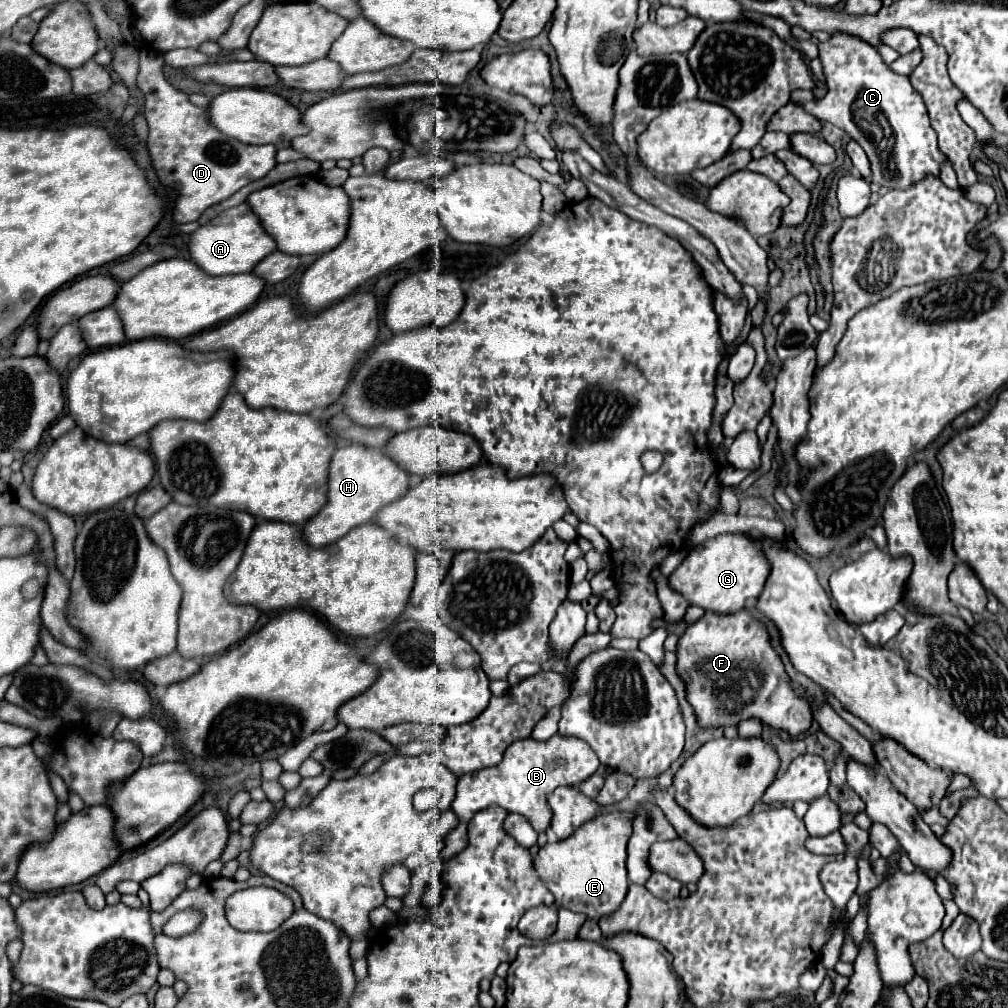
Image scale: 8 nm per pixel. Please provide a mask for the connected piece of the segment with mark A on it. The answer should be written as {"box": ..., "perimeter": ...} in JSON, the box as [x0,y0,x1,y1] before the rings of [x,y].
{"box":[190,203,276,277],"perimeter":[[[248,203],[222,211],[218,217],[214,217],[214,221],[200,227],[190,237],[192,261],[198,263],[198,267],[212,277],[252,271],[254,265],[258,265],[258,261],[262,261],[272,251],[276,251],[276,241],[260,225],[260,219]]]}

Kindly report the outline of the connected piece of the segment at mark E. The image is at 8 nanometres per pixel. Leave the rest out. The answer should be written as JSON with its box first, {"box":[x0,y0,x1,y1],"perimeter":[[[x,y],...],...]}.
{"box":[532,813,634,921],"perimeter":[[[634,813],[596,815],[568,839],[540,847],[532,863],[560,907],[584,913],[588,919],[596,921],[618,909],[628,891],[626,843],[630,839],[630,817],[634,817]]]}

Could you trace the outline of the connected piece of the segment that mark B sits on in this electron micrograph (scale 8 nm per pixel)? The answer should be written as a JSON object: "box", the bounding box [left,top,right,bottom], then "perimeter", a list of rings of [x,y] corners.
{"box":[452,737,600,833],"perimeter":[[[550,737],[548,741],[520,739],[510,749],[506,749],[502,761],[494,767],[486,767],[474,773],[466,773],[458,779],[456,799],[452,801],[452,811],[460,823],[470,823],[474,813],[498,805],[508,813],[518,813],[534,827],[536,833],[544,833],[550,827],[550,809],[546,797],[560,785],[580,785],[586,777],[594,775],[600,767],[596,753],[578,739],[570,737]]]}

